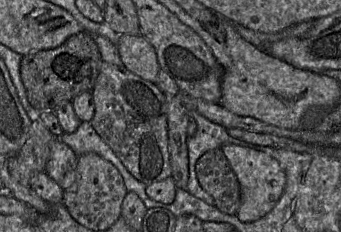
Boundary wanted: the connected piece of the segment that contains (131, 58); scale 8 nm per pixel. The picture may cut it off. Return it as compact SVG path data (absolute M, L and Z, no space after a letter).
M120 35L116 47L126 70L156 84L160 66L154 47L143 35Z

